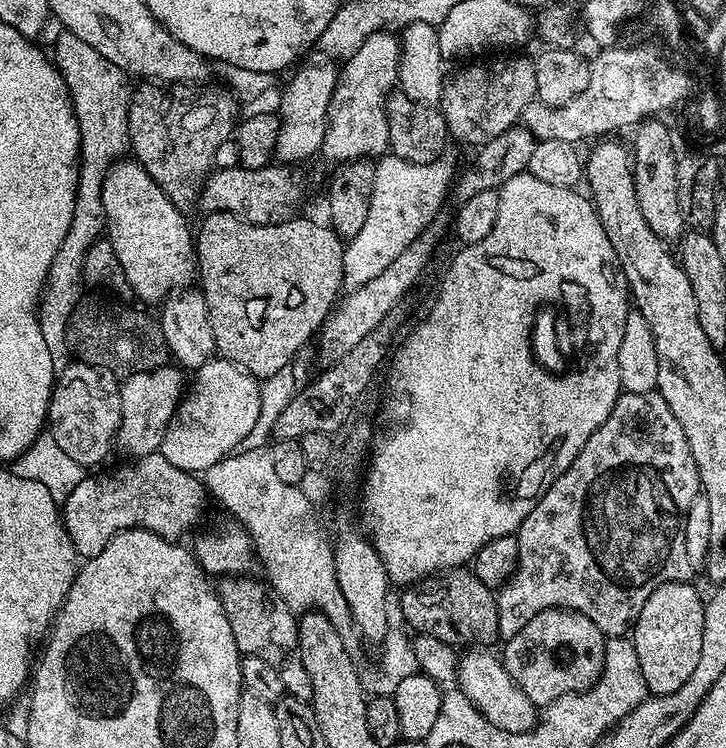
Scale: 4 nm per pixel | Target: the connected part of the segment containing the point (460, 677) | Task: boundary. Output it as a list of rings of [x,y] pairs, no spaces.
[[[468,650],[459,657],[456,672],[456,684],[459,691],[470,698],[470,702],[479,709],[491,724],[499,724],[508,732],[522,732],[532,727],[538,719],[537,705],[522,694],[522,690],[510,678],[504,669],[504,661],[492,650]]]

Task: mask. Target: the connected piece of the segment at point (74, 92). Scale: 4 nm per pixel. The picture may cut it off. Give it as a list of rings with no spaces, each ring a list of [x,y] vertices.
[[[67,30],[59,33],[56,40],[54,63],[60,69],[62,78],[68,87],[68,96],[72,100],[72,109],[80,131],[80,173],[76,183],[74,198],[74,218],[70,218],[70,230],[50,262],[48,283],[38,305],[38,319],[42,338],[53,354],[59,354],[66,348],[66,330],[72,311],[82,299],[80,280],[84,276],[84,255],[94,241],[105,235],[108,219],[102,202],[102,190],[106,176],[129,151],[128,105],[130,103],[129,73],[124,72],[110,58],[102,58],[94,46],[89,46],[78,38],[78,34]]]

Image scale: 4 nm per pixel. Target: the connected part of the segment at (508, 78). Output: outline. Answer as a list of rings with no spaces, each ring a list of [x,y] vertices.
[[[510,58],[492,64],[466,66],[445,79],[438,106],[445,118],[447,133],[464,143],[479,146],[492,141],[522,117],[525,106],[536,97],[535,63]]]

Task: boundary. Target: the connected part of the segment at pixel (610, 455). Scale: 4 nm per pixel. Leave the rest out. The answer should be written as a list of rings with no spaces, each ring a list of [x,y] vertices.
[[[657,391],[642,394],[624,392],[614,402],[614,410],[610,410],[606,422],[602,422],[602,426],[598,426],[598,430],[594,430],[594,434],[586,438],[586,446],[578,450],[571,466],[552,483],[550,490],[546,490],[546,494],[540,496],[540,501],[536,503],[534,510],[530,510],[530,514],[526,514],[526,518],[520,523],[515,533],[518,542],[516,572],[505,582],[503,588],[495,593],[500,636],[505,641],[514,638],[514,634],[518,634],[518,630],[522,630],[522,626],[526,626],[530,618],[551,608],[566,608],[569,612],[577,612],[590,618],[590,622],[594,622],[594,626],[598,626],[598,630],[603,632],[605,637],[625,635],[635,624],[642,606],[646,606],[646,598],[650,598],[650,594],[654,594],[658,586],[688,582],[693,579],[694,571],[689,559],[686,558],[684,545],[684,520],[685,512],[701,492],[700,475],[698,466],[694,462],[694,454],[690,454],[690,442],[686,442],[686,434],[682,434],[682,426],[678,426],[678,418],[670,414],[670,406],[666,406],[666,398],[662,398]]]

